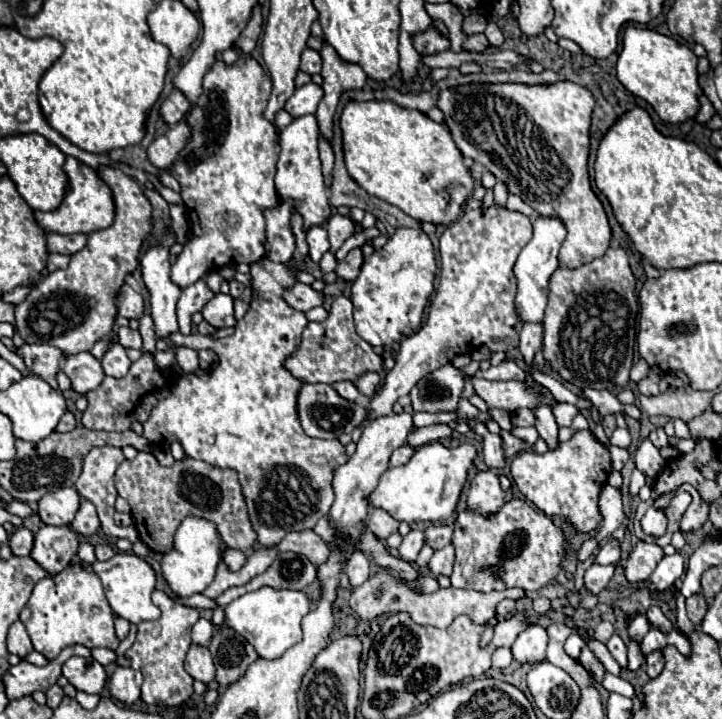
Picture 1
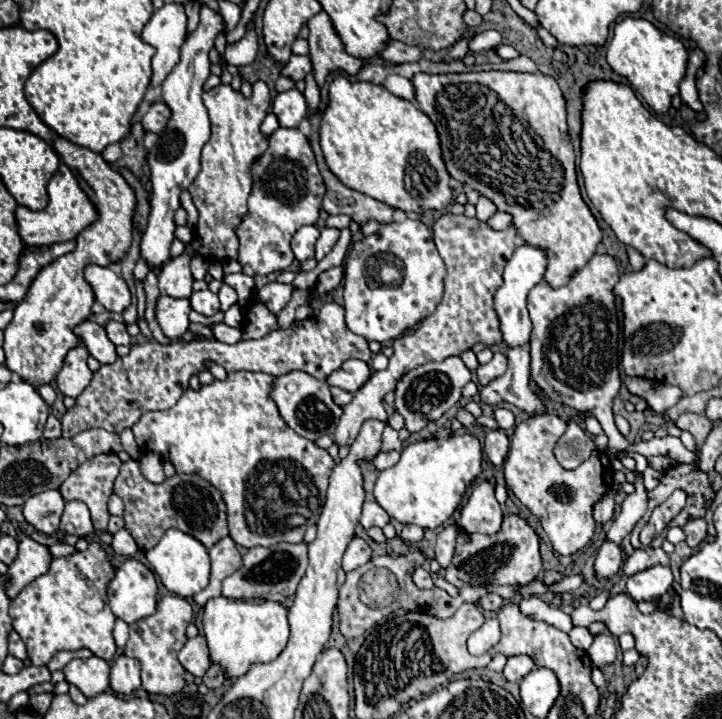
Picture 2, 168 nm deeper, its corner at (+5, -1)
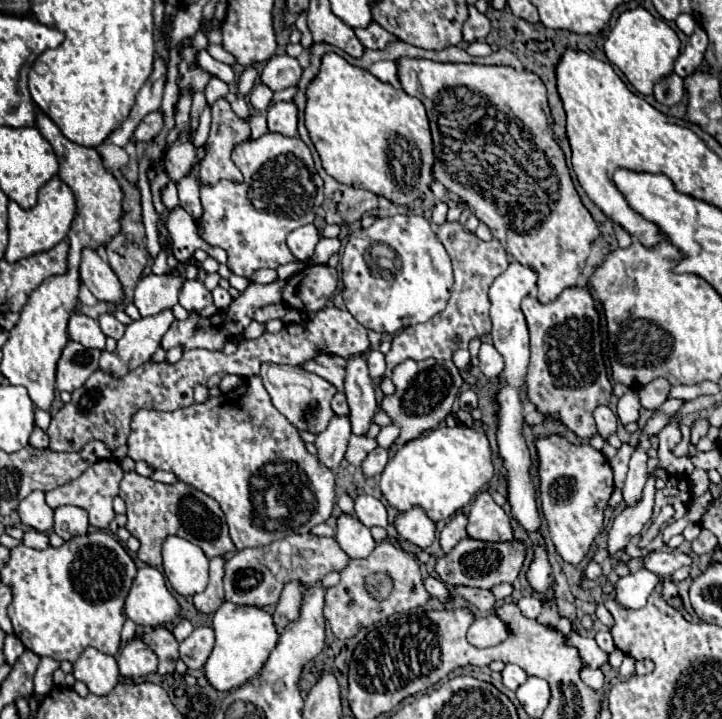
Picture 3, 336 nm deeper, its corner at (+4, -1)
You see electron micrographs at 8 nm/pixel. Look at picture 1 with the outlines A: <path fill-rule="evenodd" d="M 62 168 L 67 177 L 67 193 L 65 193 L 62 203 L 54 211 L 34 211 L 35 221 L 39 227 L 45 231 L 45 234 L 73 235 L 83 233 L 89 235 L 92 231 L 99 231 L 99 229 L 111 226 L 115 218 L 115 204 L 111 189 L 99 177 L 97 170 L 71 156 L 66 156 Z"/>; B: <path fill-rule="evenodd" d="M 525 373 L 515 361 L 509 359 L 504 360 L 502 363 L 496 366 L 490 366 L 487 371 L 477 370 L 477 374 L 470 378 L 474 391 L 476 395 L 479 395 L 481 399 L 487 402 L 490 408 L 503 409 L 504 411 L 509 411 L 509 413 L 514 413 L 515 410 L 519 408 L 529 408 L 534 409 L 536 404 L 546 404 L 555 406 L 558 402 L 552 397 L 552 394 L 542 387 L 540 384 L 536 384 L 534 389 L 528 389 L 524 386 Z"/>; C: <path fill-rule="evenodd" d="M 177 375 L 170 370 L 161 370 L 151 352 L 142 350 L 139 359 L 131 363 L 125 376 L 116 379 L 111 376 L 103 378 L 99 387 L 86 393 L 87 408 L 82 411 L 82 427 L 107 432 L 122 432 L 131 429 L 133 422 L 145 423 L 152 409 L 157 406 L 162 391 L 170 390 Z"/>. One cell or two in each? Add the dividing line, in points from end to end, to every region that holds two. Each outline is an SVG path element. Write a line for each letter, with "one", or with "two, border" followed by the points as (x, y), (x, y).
A: one
B: two, border (475, 375), (487, 379), (517, 379), (523, 382)
C: one

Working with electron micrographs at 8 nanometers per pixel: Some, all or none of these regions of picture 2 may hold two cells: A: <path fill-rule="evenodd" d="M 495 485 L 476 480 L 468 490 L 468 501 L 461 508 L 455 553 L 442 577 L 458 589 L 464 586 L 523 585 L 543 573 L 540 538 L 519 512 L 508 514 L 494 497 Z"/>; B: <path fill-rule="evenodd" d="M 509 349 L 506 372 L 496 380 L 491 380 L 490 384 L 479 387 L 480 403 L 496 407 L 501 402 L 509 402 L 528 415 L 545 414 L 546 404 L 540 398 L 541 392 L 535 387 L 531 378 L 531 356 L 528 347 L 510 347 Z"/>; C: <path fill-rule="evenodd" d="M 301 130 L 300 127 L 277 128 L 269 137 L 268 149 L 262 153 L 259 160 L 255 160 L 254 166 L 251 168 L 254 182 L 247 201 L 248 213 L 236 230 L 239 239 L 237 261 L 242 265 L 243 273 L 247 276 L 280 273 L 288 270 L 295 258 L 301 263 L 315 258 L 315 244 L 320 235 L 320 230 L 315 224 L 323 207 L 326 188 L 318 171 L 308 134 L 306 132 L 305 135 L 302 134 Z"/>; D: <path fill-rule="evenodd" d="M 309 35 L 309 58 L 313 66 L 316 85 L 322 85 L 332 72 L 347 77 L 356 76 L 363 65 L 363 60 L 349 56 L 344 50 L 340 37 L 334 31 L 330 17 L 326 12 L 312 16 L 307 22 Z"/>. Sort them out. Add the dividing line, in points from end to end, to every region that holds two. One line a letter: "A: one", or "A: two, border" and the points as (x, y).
A: two, border (504, 513), (499, 529), (494, 533), (470, 532), (459, 529)
B: one
C: two, border (314, 225), (302, 225), (293, 234), (290, 246), (295, 257)
D: one

